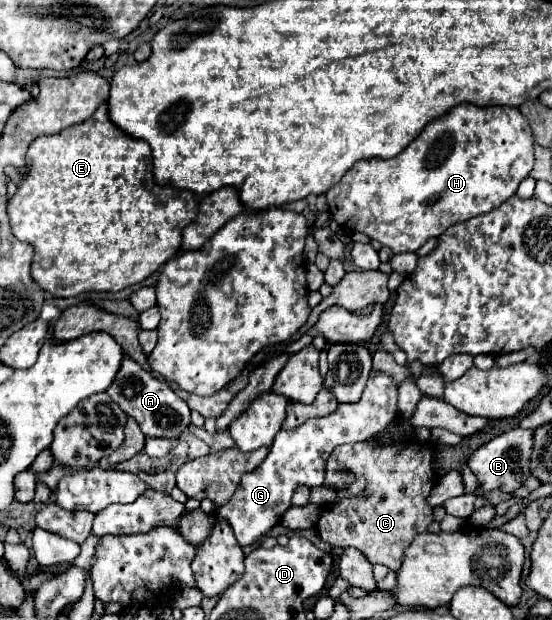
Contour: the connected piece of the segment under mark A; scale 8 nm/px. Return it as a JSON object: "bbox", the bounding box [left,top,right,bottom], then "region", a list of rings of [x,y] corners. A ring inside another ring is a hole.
{"bbox":[107,356,191,440],"region":[[[129,356],[123,358],[113,384],[107,388],[107,394],[113,398],[115,404],[119,404],[119,408],[127,416],[131,416],[139,424],[139,428],[145,436],[177,440],[183,434],[183,430],[187,430],[191,424],[191,410],[189,410],[187,402],[181,400],[165,380],[151,376],[151,372],[143,370]]]}

